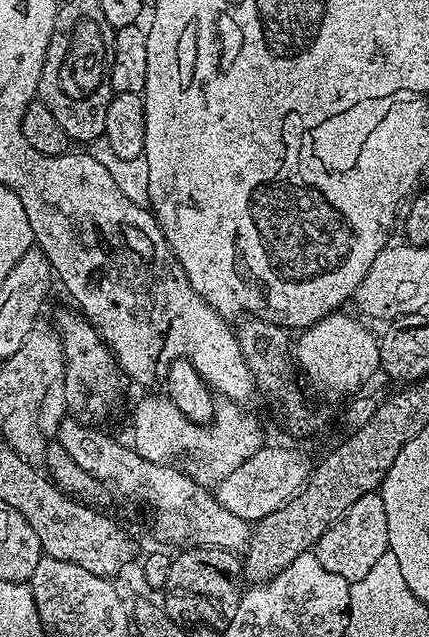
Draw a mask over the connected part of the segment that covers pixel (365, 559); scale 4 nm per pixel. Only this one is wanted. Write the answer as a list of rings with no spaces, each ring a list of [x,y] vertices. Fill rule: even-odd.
[[[374,491],[358,497],[358,501],[354,501],[354,505],[346,509],[344,516],[334,521],[334,525],[330,525],[326,533],[322,533],[314,548],[314,553],[318,561],[322,561],[323,567],[330,569],[330,573],[338,573],[338,577],[346,577],[350,585],[366,577],[366,573],[370,573],[382,553],[387,551],[386,505],[382,505],[382,497]]]

